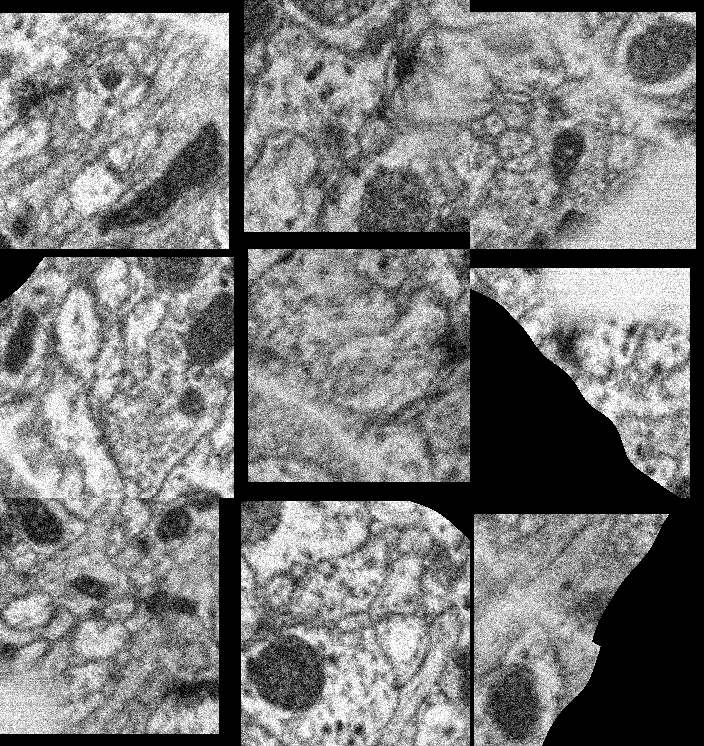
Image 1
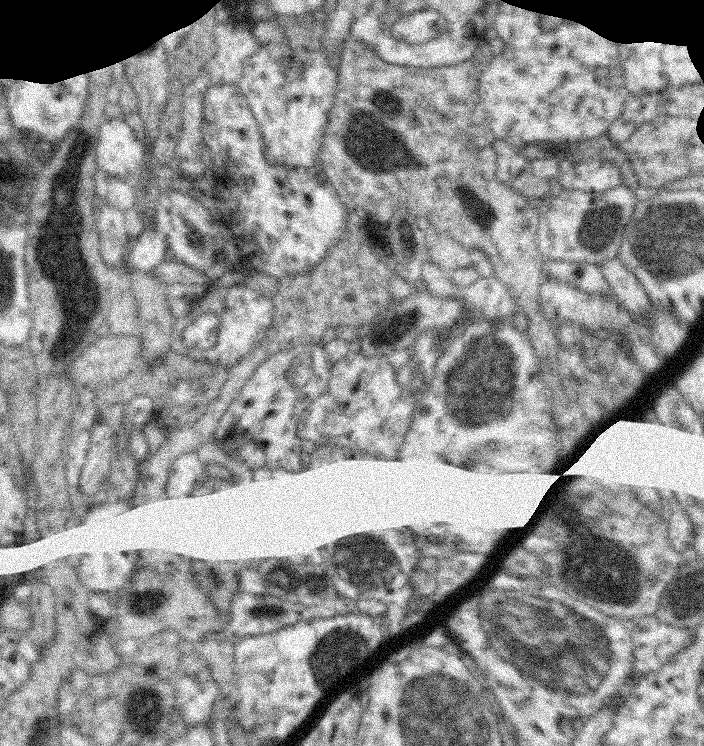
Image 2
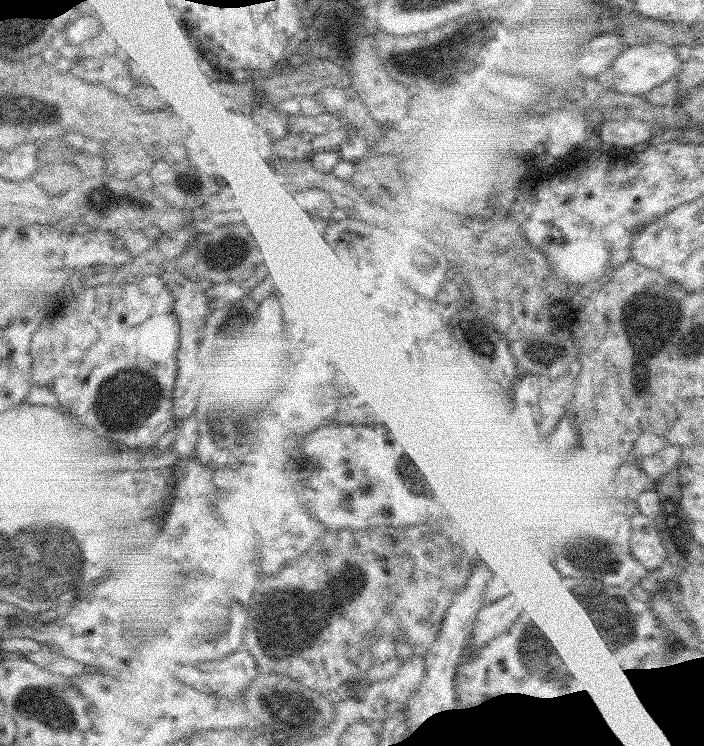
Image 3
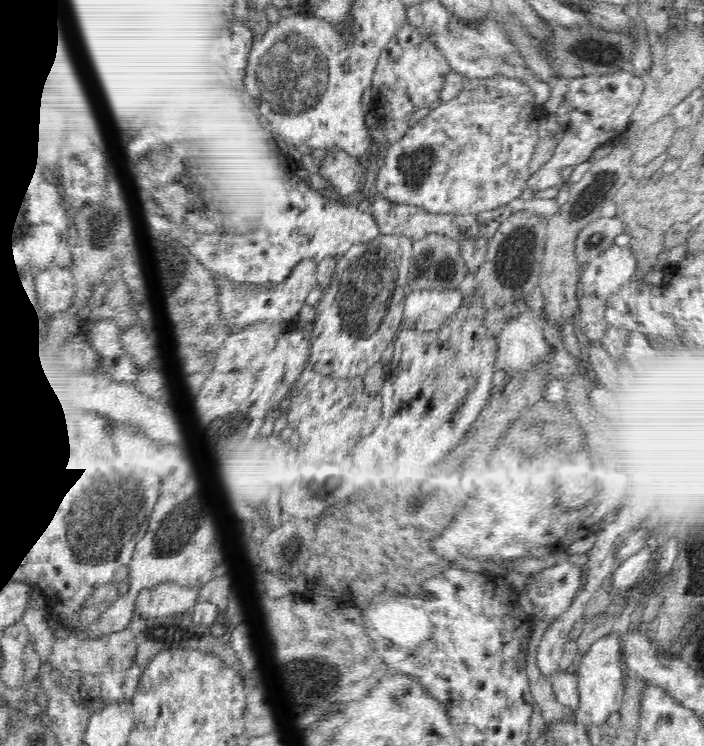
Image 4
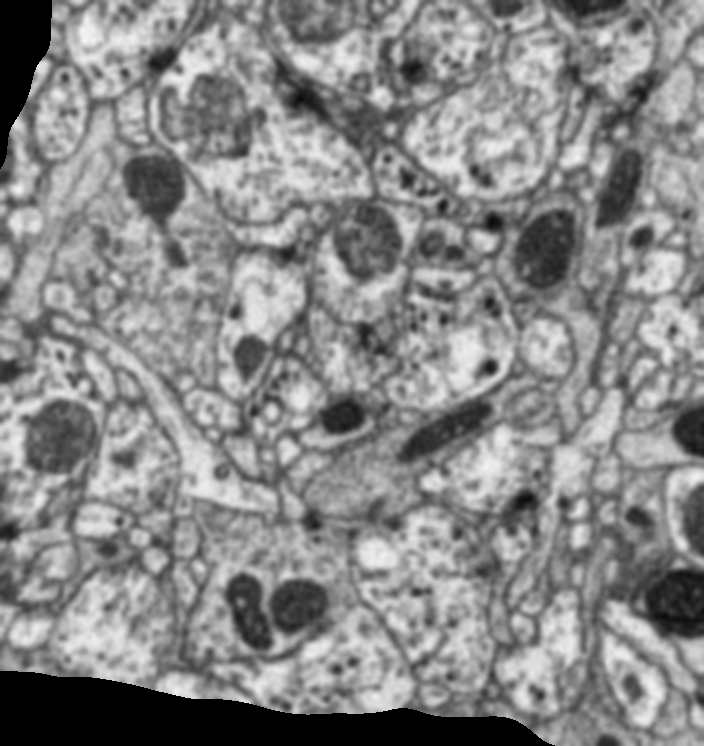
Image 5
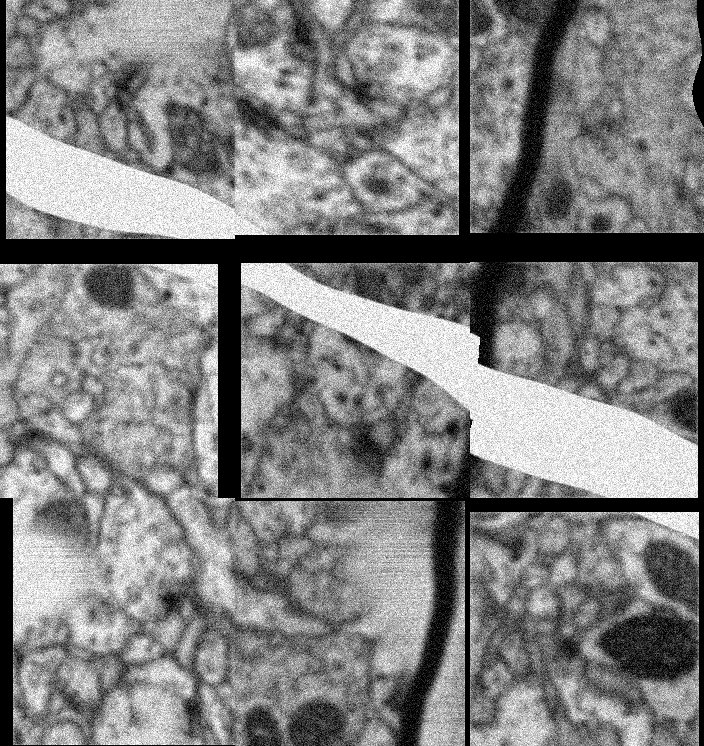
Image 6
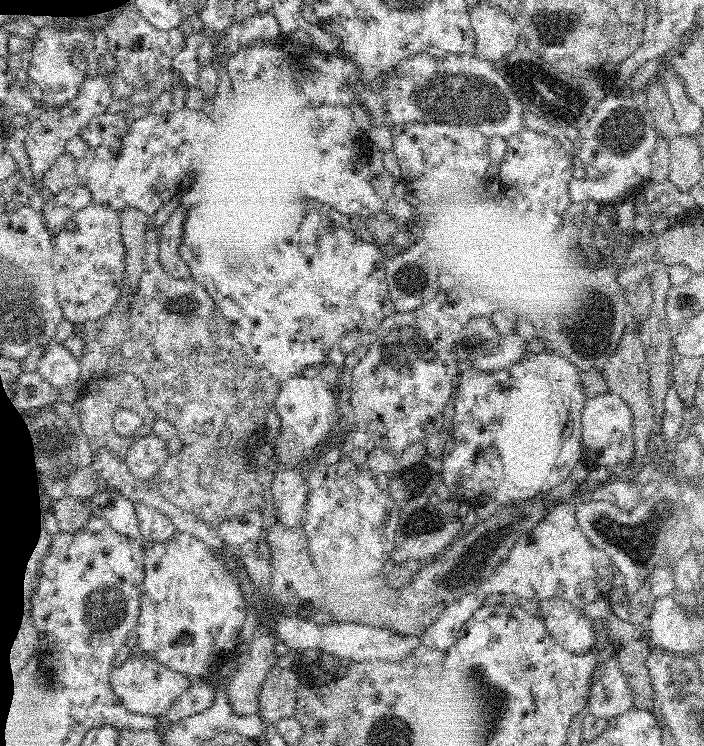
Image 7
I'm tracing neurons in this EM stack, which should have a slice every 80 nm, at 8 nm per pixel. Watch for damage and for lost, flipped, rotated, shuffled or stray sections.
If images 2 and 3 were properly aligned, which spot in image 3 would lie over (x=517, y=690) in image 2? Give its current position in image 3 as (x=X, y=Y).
(x=98, y=617)

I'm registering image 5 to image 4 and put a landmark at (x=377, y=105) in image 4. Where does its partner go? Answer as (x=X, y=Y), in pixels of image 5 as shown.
(x=413, y=58)

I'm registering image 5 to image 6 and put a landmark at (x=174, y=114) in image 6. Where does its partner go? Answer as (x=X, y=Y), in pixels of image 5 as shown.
(x=205, y=94)

